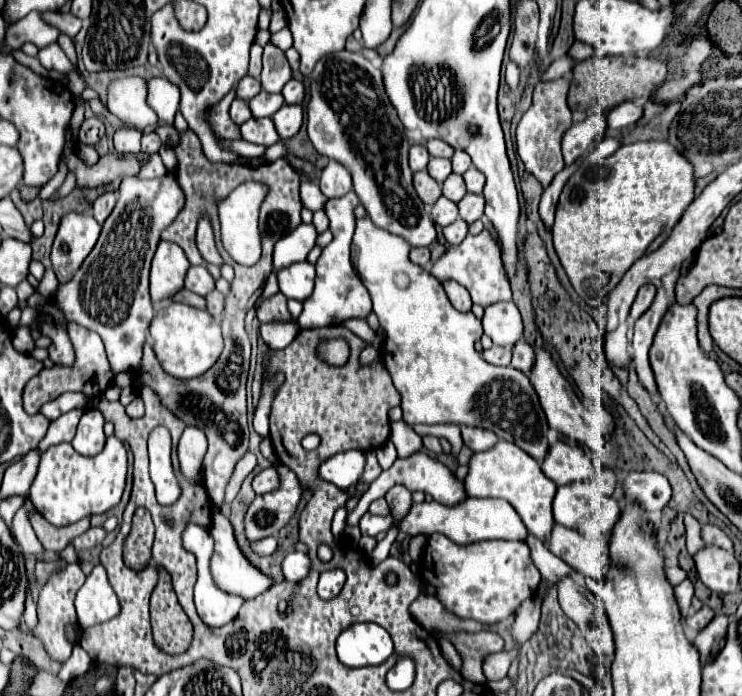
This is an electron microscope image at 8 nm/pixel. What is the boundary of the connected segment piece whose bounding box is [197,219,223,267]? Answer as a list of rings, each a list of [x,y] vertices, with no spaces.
[[[201,219],[199,225],[197,225],[197,249],[207,263],[213,263],[217,267],[223,265],[223,259],[217,253],[217,247],[215,247],[215,241],[213,241],[213,229],[211,229],[209,219]]]

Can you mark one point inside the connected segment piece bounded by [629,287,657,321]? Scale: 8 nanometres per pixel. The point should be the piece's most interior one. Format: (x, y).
(645, 297)

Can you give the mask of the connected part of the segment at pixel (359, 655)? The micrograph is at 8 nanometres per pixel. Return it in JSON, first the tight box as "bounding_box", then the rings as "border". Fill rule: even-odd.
{"bounding_box":[337,623,394,667],"border":[[[355,623],[347,627],[345,641],[337,643],[337,657],[347,667],[379,665],[391,653],[394,645],[390,635],[387,631],[377,632],[375,623]]]}

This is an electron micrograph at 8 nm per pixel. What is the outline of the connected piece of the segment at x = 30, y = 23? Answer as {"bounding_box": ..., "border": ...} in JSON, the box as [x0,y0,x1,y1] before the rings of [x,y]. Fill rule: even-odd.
{"bounding_box":[1,13,59,53],"border":[[[29,13],[29,17],[7,27],[5,45],[1,45],[1,51],[9,53],[13,49],[19,49],[27,41],[31,41],[33,45],[43,49],[43,47],[55,43],[57,37],[59,37],[59,31],[51,25],[45,25],[41,19],[41,13]]]}

